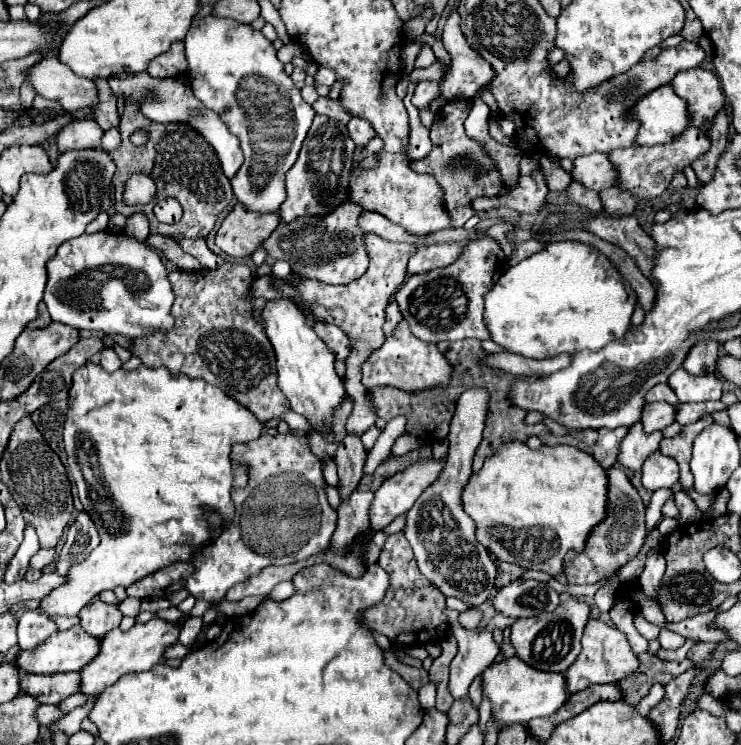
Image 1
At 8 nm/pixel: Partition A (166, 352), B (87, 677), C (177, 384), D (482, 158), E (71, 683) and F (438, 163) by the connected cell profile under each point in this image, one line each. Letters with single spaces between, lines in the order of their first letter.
A
B
C
D F
E

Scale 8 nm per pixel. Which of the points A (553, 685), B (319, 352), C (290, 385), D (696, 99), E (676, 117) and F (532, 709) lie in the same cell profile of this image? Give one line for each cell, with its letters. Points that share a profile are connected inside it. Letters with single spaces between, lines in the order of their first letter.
A F
B C
D
E

